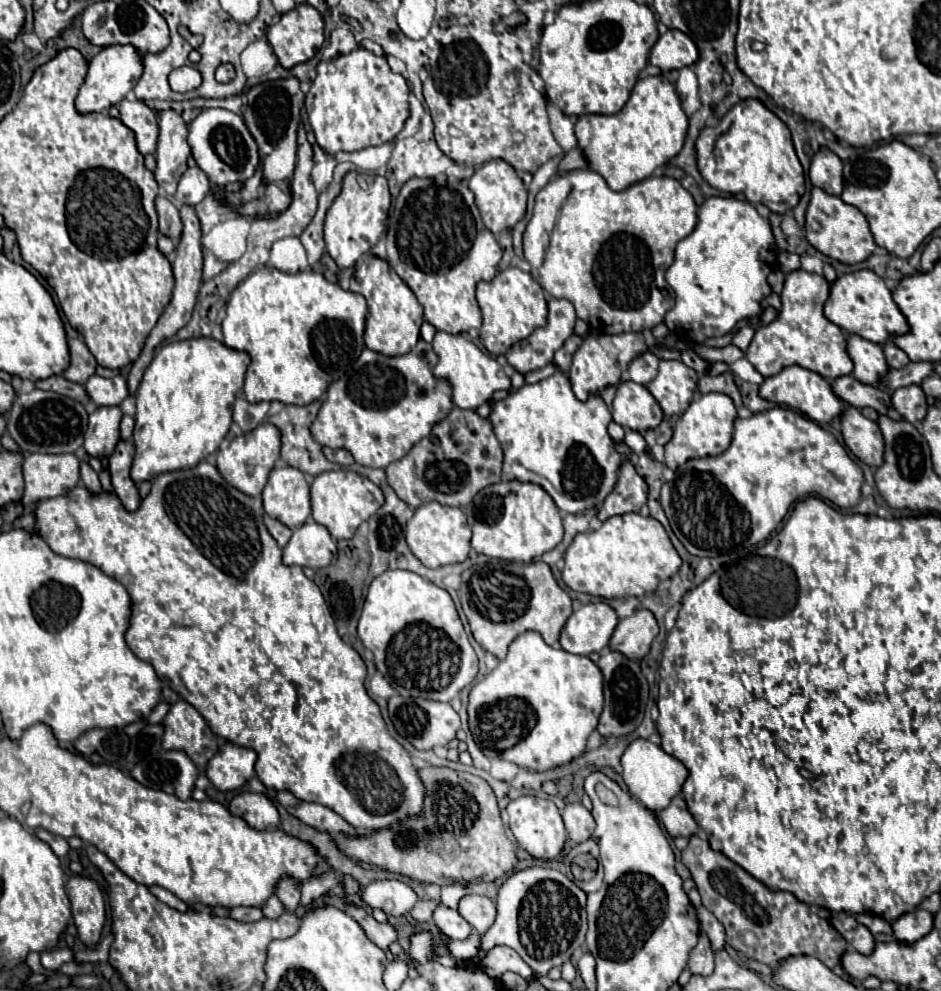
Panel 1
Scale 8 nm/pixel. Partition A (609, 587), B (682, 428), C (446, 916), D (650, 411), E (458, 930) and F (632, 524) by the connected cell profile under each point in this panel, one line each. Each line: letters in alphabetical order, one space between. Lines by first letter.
A F
B
C E
D

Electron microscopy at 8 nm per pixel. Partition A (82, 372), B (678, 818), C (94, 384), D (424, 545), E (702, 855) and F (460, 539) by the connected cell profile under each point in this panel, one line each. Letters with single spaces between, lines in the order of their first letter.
A
B
C
D F
E

